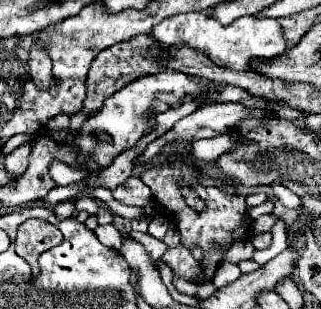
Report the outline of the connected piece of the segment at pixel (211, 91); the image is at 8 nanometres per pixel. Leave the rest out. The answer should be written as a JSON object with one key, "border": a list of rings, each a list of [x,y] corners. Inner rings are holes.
{"border":[[[168,71],[168,73],[158,73],[158,75],[150,75],[150,77],[140,77],[132,83],[128,83],[126,87],[122,87],[120,91],[116,91],[114,95],[110,95],[106,101],[104,101],[104,107],[102,111],[98,111],[96,115],[92,115],[84,125],[82,125],[82,133],[74,139],[74,147],[78,149],[78,165],[76,169],[82,169],[82,163],[86,159],[86,153],[90,149],[94,149],[94,157],[96,157],[96,163],[106,167],[114,161],[116,155],[120,155],[122,151],[134,147],[138,143],[140,137],[144,137],[146,129],[154,125],[154,115],[152,115],[152,109],[158,105],[158,103],[166,103],[168,107],[174,107],[178,105],[180,101],[184,101],[186,97],[190,99],[196,99],[196,97],[202,97],[206,99],[208,103],[228,103],[228,101],[242,101],[244,105],[248,107],[264,107],[264,105],[270,105],[274,101],[266,101],[262,97],[256,97],[240,87],[232,87],[232,85],[220,85],[220,83],[202,83],[202,81],[194,81],[194,77],[188,77],[180,71]],[[98,127],[98,129],[104,129],[106,133],[112,135],[112,145],[110,143],[102,143],[98,141],[94,135],[92,135],[92,129]]]}

